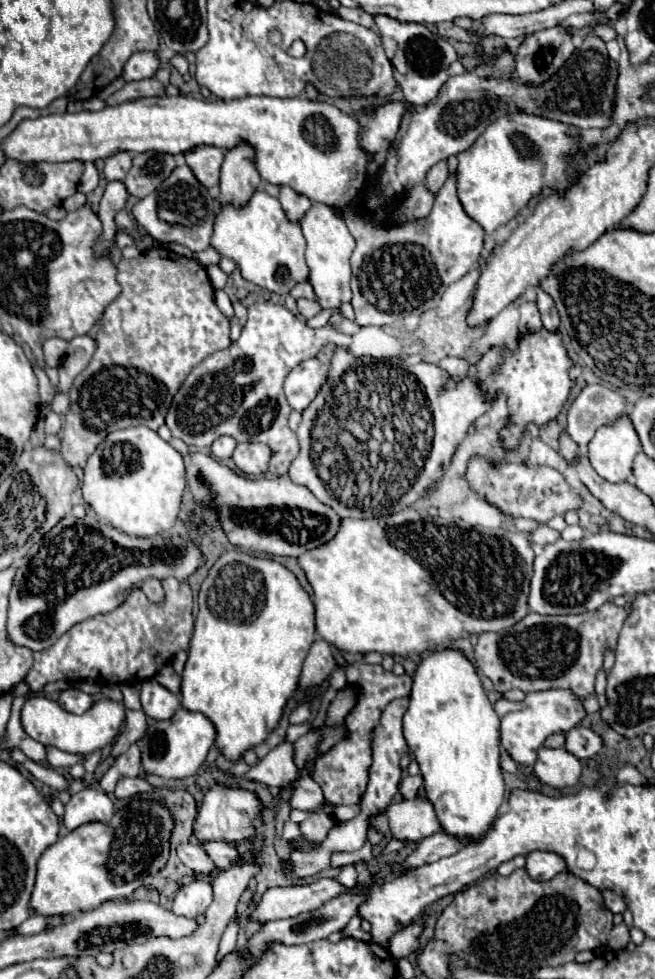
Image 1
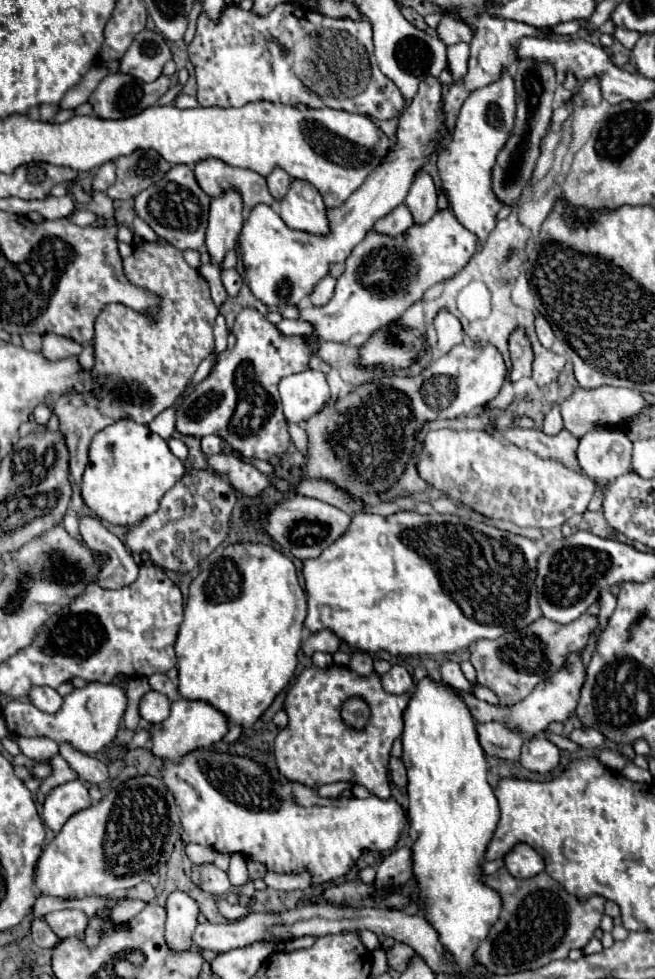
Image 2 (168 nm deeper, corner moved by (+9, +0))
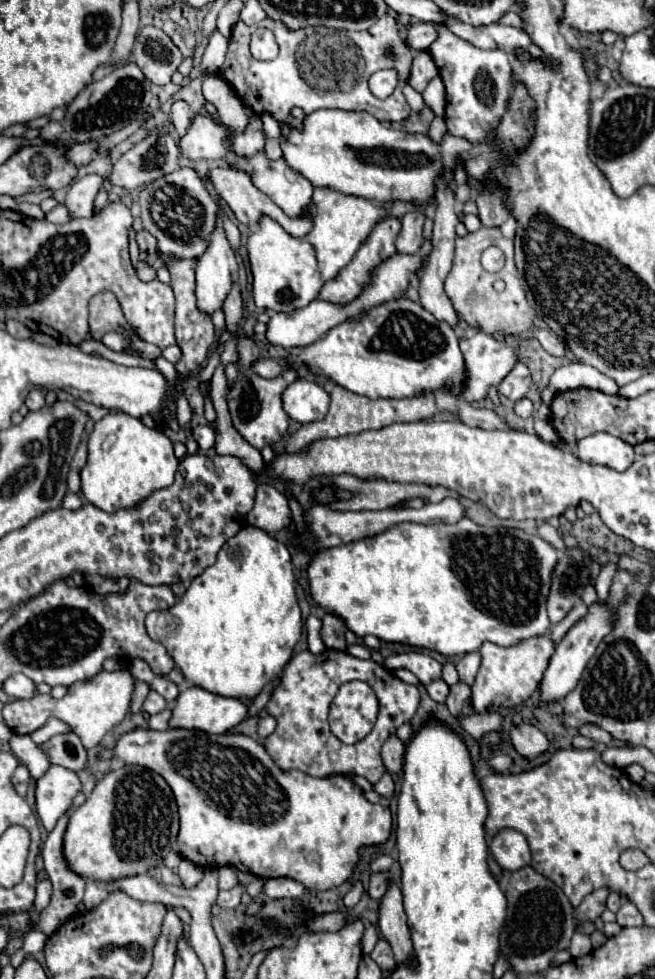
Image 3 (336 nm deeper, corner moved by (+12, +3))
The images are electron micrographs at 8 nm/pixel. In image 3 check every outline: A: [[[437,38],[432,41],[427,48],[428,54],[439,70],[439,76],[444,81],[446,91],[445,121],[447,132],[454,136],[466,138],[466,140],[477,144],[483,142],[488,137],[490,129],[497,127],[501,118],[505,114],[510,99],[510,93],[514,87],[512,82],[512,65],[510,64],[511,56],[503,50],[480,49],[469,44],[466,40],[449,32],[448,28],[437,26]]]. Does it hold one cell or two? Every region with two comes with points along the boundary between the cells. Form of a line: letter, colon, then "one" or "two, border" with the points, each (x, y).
A: one

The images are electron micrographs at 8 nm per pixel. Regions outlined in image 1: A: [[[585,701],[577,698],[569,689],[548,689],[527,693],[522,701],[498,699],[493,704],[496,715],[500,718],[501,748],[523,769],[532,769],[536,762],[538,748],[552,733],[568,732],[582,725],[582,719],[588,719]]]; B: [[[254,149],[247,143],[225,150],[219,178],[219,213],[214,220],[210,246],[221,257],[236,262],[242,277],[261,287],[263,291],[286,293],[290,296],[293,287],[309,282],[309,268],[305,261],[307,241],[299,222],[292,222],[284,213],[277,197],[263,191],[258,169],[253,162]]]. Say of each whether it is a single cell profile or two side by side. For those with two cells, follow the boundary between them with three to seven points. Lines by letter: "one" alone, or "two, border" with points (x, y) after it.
A: one
B: two, border (260, 188), (251, 195), (243, 206), (237, 207), (228, 203), (220, 207)

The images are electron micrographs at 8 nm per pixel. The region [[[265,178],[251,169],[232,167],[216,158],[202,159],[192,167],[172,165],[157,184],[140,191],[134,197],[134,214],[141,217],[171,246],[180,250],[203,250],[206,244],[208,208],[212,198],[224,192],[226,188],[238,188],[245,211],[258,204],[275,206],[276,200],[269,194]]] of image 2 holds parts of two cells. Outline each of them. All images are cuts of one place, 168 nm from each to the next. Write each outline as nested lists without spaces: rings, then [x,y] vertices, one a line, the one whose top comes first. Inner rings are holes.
[[[202,159],[192,166],[195,180],[209,198],[215,198],[226,188],[238,188],[243,198],[245,211],[254,205],[276,205],[276,200],[269,194],[266,177],[240,167],[227,165],[221,159]]]
[[[172,165],[165,176],[134,197],[134,214],[141,217],[159,237],[180,250],[203,250],[206,244],[208,208],[212,198],[199,187],[192,167]]]

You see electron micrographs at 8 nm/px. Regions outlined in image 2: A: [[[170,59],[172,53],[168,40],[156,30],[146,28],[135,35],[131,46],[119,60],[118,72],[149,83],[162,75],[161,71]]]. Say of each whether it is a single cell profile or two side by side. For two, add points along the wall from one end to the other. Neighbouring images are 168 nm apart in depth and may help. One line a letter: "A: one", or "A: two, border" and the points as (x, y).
A: one

